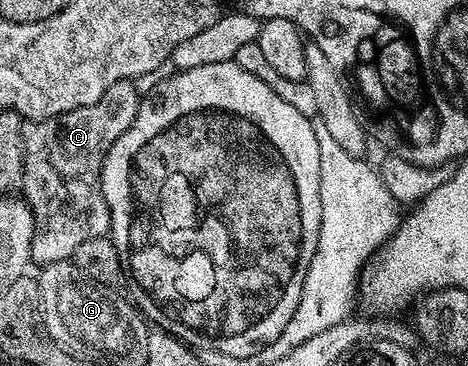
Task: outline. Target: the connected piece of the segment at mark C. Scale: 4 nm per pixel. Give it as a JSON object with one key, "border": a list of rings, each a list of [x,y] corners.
{"border":[[[133,79],[115,80],[95,100],[95,104],[63,112],[59,116],[44,118],[41,122],[29,122],[22,132],[25,162],[22,164],[20,193],[34,216],[34,238],[31,244],[32,261],[37,264],[64,262],[72,259],[75,248],[86,240],[106,237],[109,229],[109,209],[101,187],[101,173],[111,144],[119,140],[138,116],[142,97],[138,94]]]}

